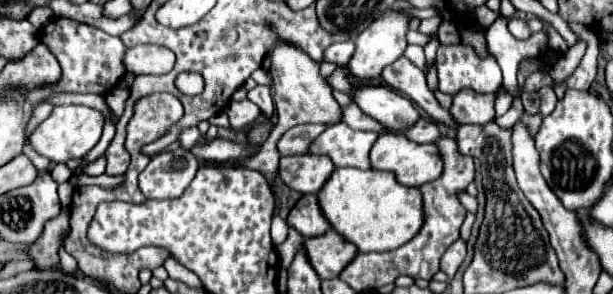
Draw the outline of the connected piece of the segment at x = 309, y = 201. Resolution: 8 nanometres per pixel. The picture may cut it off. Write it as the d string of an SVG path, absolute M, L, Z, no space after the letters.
M304 194L296 202L296 206L288 214L288 226L298 230L304 238L320 236L330 228L330 224L324 220L322 212L318 212L316 194Z

